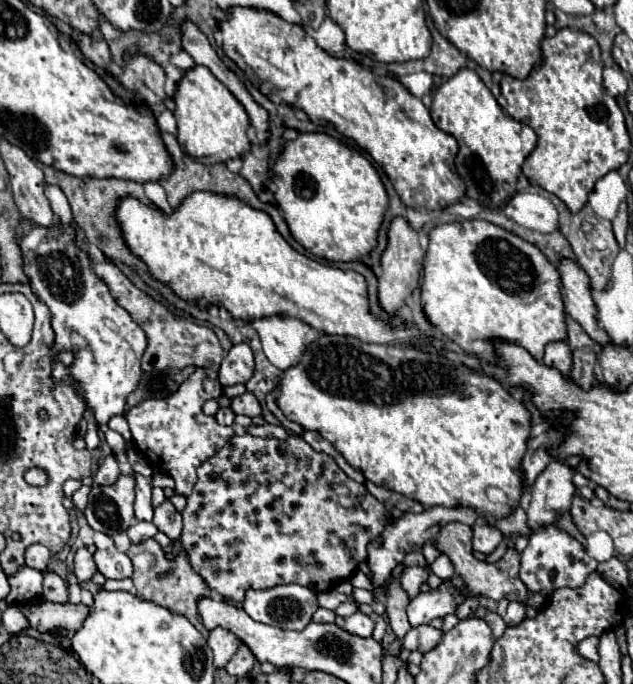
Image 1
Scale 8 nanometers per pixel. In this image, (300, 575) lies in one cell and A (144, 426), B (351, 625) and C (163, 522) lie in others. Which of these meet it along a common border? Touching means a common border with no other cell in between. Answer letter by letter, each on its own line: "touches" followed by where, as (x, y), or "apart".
A: touches (203, 463)
B: apart
C: touches (182, 527)

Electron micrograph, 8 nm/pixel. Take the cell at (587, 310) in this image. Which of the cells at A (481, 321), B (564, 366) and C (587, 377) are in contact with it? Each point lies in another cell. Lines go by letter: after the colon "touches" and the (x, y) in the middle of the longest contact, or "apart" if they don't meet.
A: touches (561, 291)
B: apart
C: touches (583, 330)

